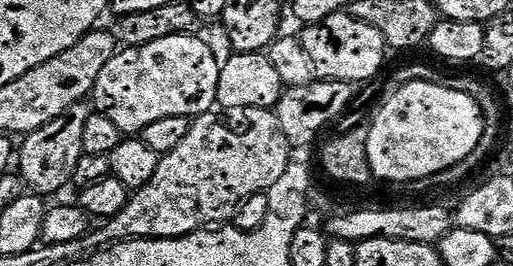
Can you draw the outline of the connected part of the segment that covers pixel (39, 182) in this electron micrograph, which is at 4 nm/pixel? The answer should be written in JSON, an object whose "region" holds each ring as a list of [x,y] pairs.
{"region":[[[86,101],[78,102],[70,106],[63,117],[45,124],[22,139],[23,147],[17,150],[17,166],[19,162],[19,174],[27,181],[28,191],[48,196],[72,185],[71,177],[77,168],[77,160],[81,160],[84,153],[82,141],[85,124],[92,113],[92,107]]]}

